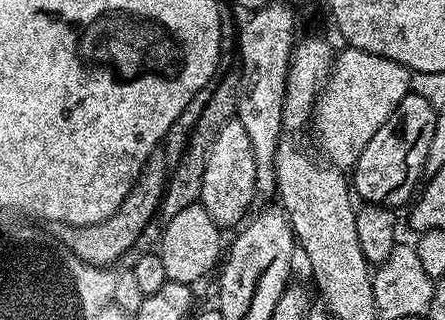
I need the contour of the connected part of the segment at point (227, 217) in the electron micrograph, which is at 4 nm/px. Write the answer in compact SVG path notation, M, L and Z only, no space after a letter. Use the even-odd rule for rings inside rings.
M235 117L224 125L224 129L220 129L216 141L212 141L208 165L204 165L204 185L200 185L200 206L220 229L237 228L251 214L250 206L254 199L256 200L256 157L252 153L248 129L244 129L244 125L240 125Z

